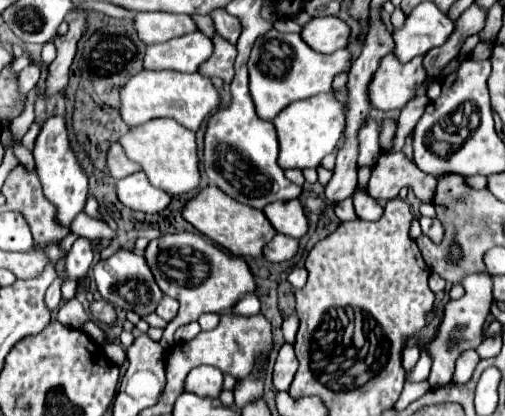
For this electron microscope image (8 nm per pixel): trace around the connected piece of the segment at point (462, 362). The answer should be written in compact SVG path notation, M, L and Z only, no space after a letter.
M467 350L465 354L461 354L461 358L457 360L457 366L455 366L455 374L453 374L453 382L455 384L465 384L469 382L469 378L473 376L473 370L479 362L479 356L475 350Z

